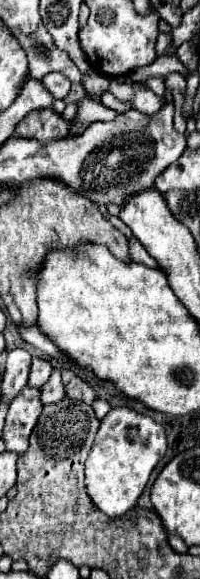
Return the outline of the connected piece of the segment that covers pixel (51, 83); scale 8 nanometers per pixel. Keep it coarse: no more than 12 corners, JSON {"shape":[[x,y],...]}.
{"shape":[[58,73],[44,75],[40,83],[54,99],[64,99],[70,81]]}

